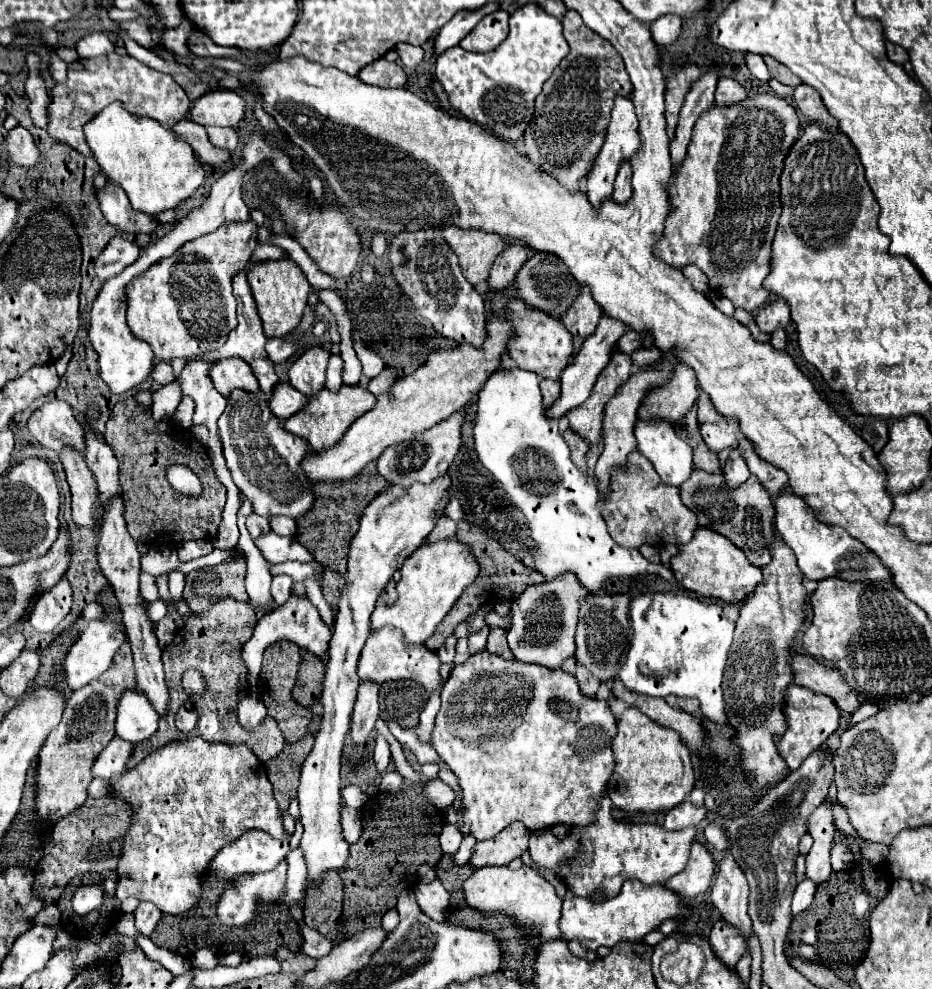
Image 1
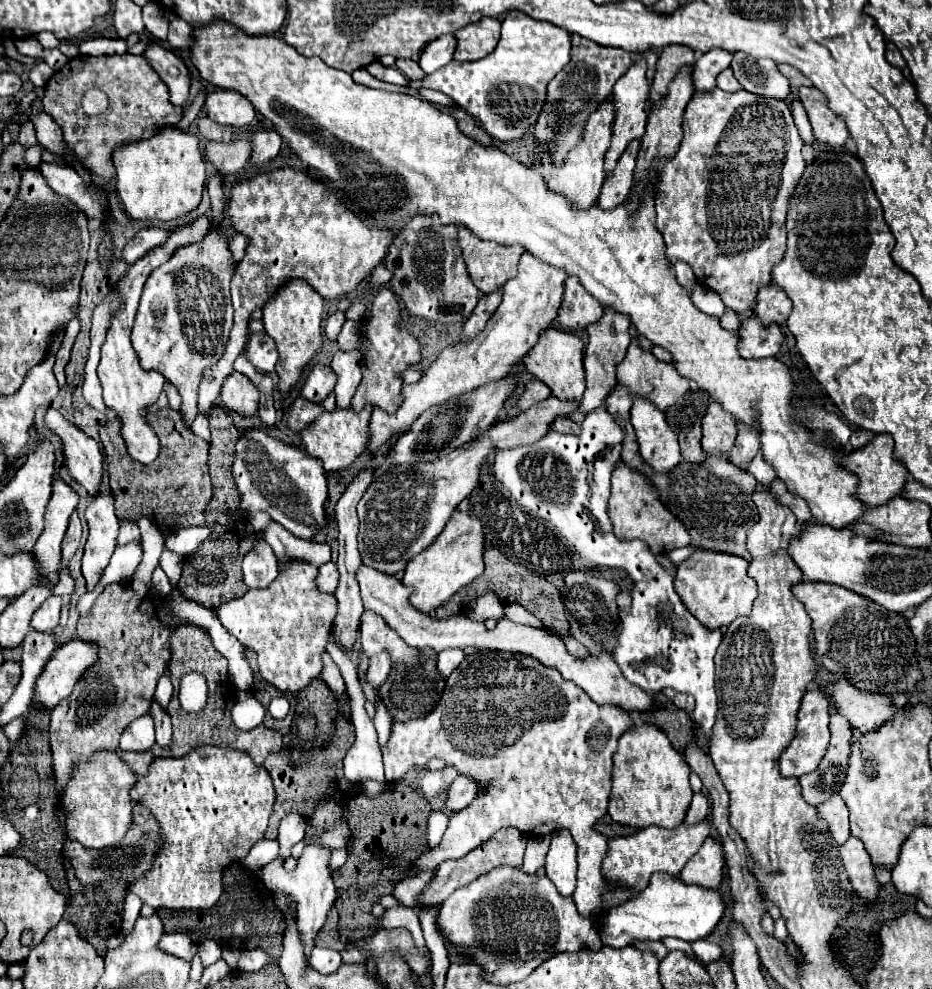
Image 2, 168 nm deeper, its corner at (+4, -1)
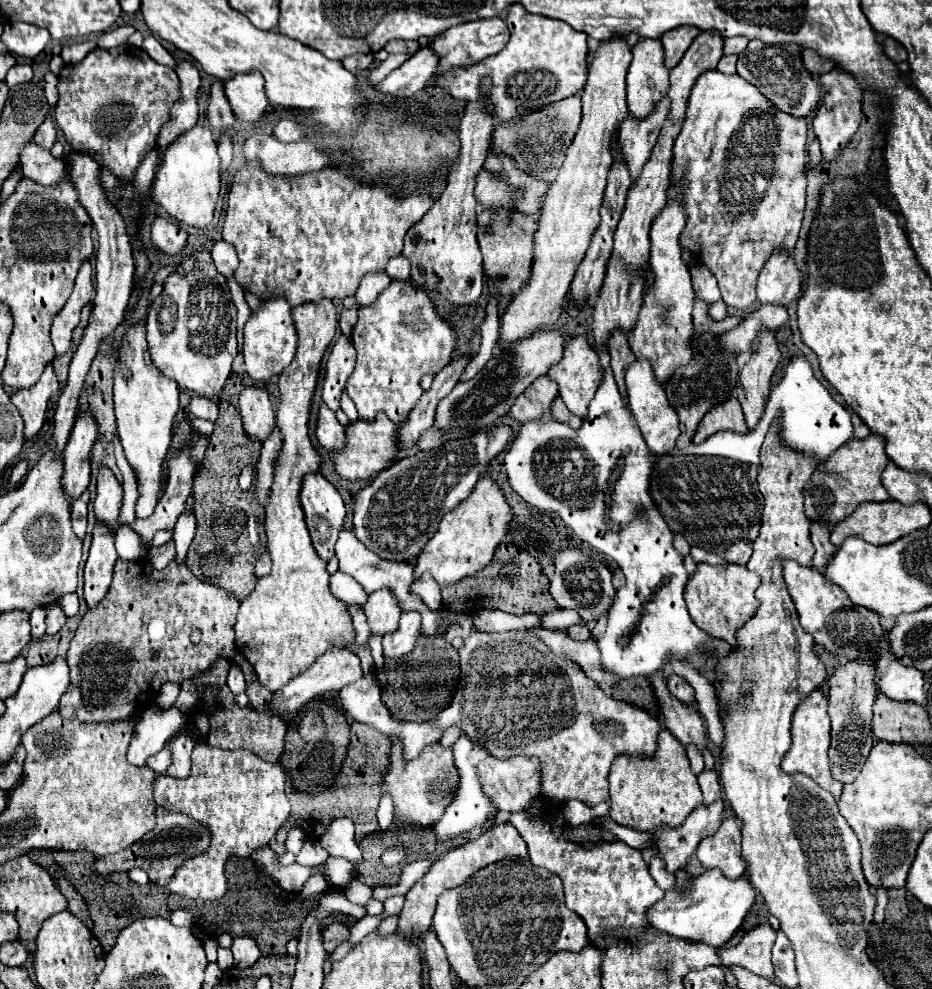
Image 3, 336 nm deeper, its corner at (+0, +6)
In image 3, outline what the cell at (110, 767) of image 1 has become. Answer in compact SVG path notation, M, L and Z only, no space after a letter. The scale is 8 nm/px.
M162 748L158 754L154 754L150 758L150 768L156 772L156 774L166 774L166 768L170 766L170 754L168 754L168 748Z

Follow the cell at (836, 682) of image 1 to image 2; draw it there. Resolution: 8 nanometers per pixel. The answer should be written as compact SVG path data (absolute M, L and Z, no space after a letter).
M850 681L830 683L828 689L840 713L862 735L878 729L900 711L900 707L896 707L888 695L860 691Z

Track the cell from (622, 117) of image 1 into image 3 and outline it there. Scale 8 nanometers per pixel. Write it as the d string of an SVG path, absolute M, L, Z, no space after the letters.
M640 40L636 48L632 48L632 62L628 68L626 84L628 84L628 112L632 118L642 120L648 116L648 112L654 110L656 102L662 100L668 92L668 70L664 68L664 52L660 46L660 40Z

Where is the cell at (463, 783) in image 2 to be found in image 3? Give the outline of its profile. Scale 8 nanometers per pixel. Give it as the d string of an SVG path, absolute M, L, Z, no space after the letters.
M488 756L486 760L482 760L476 766L476 772L478 772L478 780L482 784L482 790L492 798L494 806L500 810L506 810L506 812L524 810L528 800L534 798L536 790L540 788L540 766L534 758L516 756L516 758L498 760L498 758Z

